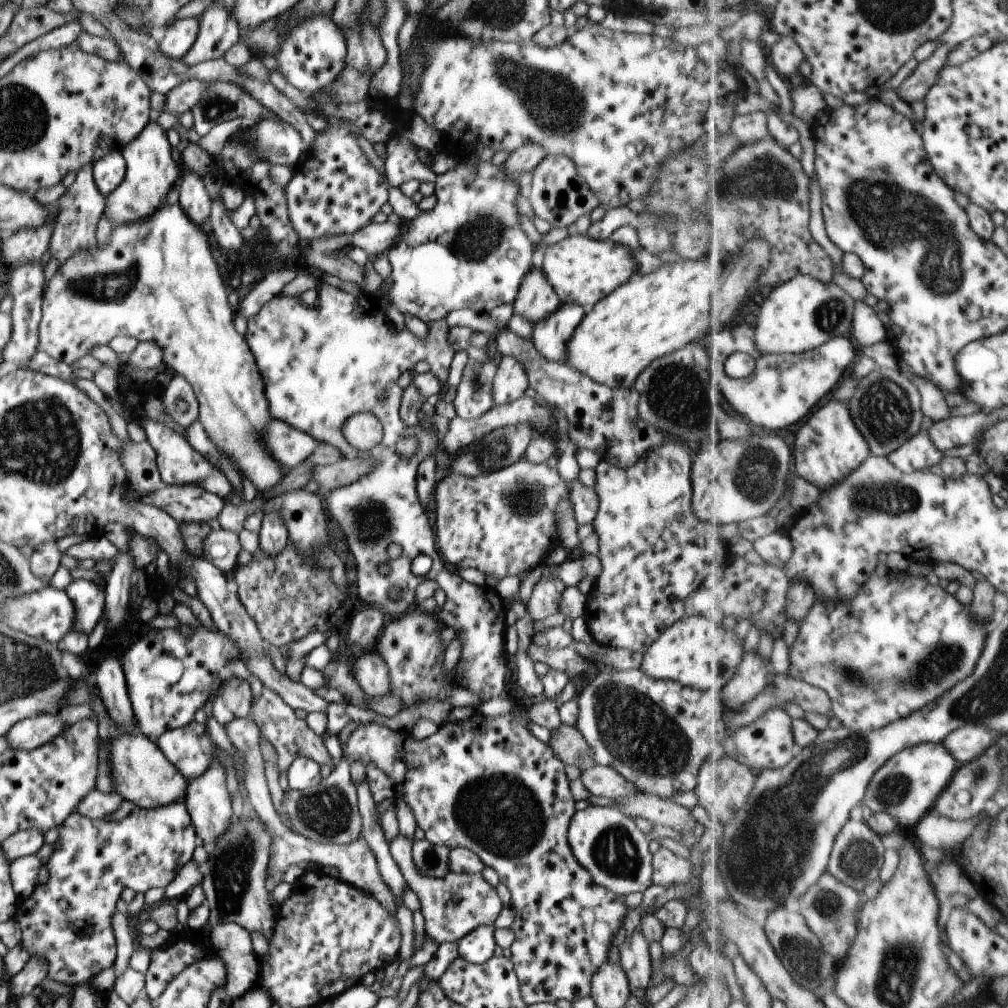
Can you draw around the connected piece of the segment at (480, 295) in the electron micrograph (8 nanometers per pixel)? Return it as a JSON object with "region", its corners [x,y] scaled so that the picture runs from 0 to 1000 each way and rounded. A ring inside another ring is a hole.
{"region":[[[456,159],[454,165],[448,170],[444,170],[438,175],[434,175],[432,185],[432,195],[435,200],[434,203],[428,209],[421,209],[415,216],[410,219],[400,221],[400,229],[394,240],[387,248],[382,250],[385,258],[388,262],[388,273],[377,283],[371,293],[379,292],[381,301],[379,304],[383,304],[384,301],[392,303],[393,306],[399,312],[409,312],[414,313],[423,321],[440,317],[448,308],[456,308],[458,306],[466,306],[472,308],[472,310],[485,311],[486,308],[496,304],[496,302],[502,302],[502,300],[509,300],[514,292],[514,287],[520,273],[531,266],[530,264],[530,243],[528,239],[522,234],[522,232],[514,224],[515,214],[514,208],[510,203],[510,196],[516,191],[514,183],[512,180],[503,178],[497,165],[490,165],[486,160],[475,161],[472,168],[467,166],[462,167],[459,163],[459,159]]]}

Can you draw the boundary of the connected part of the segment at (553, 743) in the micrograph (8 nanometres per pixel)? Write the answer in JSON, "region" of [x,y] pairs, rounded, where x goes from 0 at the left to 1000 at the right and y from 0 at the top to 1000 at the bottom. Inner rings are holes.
{"region":[[[557,718],[547,726],[544,738],[561,759],[571,760],[576,766],[590,759],[586,740],[570,720]]]}

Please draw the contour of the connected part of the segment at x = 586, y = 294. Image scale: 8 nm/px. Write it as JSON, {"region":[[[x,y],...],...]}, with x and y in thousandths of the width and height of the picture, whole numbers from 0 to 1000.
{"region":[[[566,231],[552,242],[543,244],[537,269],[558,301],[571,301],[580,307],[588,305],[616,282],[623,280],[634,264],[628,250],[605,237],[593,238]]]}

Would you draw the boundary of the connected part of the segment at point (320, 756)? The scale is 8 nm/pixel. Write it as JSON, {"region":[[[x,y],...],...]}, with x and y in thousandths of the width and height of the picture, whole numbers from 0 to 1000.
{"region":[[[262,682],[256,694],[251,696],[248,711],[276,747],[277,766],[285,764],[292,756],[292,753],[296,751],[307,752],[314,756],[317,760],[323,758],[323,760],[331,762],[329,750],[327,750],[327,747],[323,744],[320,732],[313,730],[313,728],[308,724],[304,715],[295,712],[292,703],[288,702],[288,699],[285,699],[267,683]]]}

